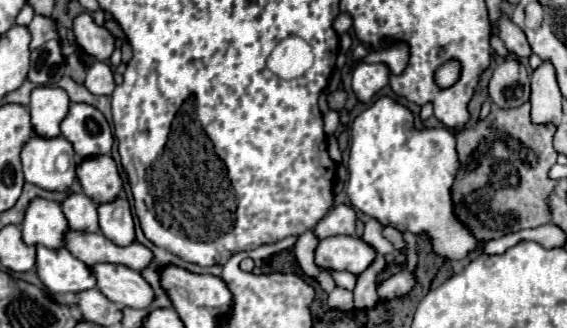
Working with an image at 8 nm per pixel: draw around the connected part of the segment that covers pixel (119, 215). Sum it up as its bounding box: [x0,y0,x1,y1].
[97,197,135,247]

